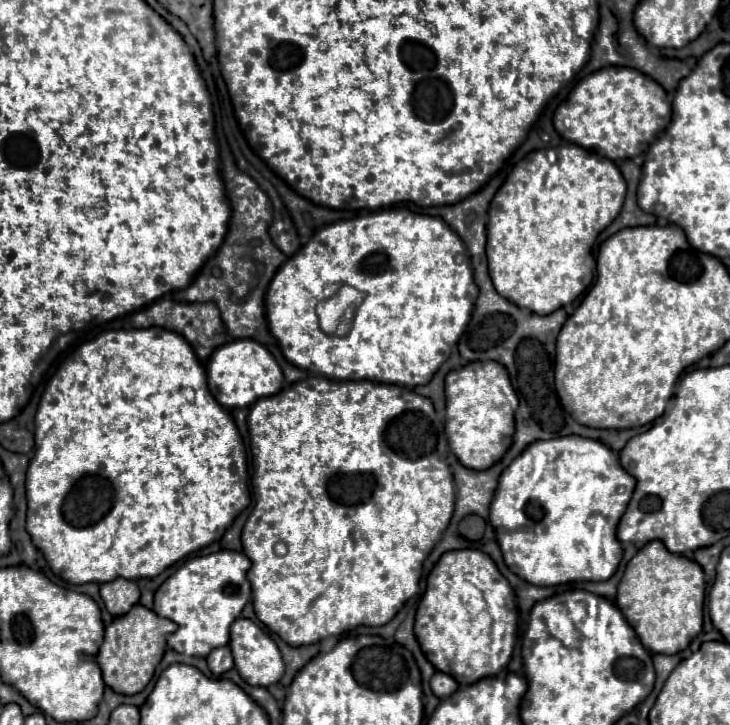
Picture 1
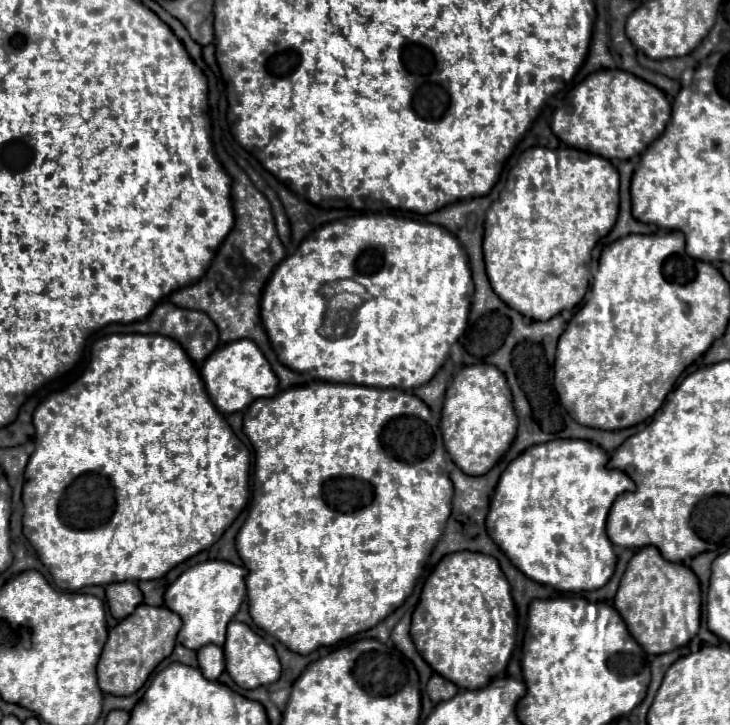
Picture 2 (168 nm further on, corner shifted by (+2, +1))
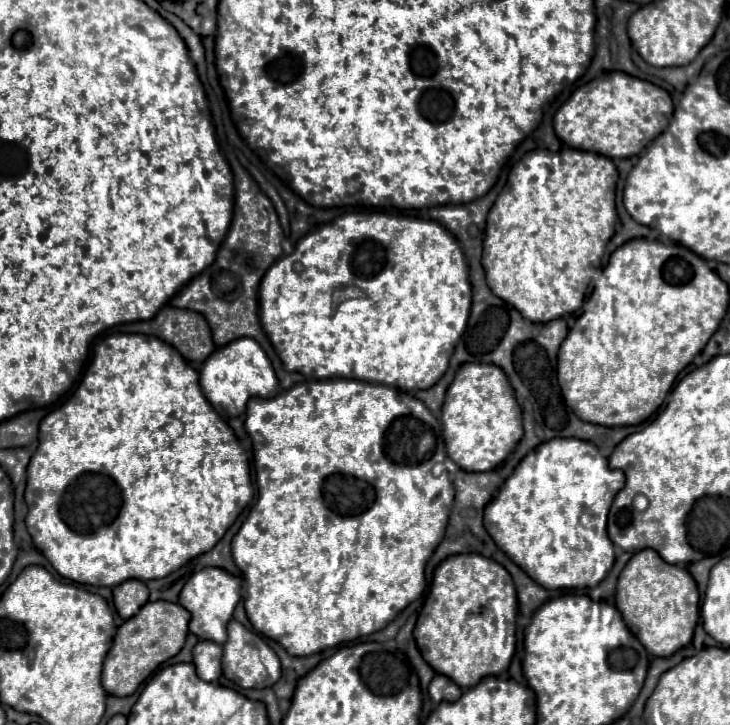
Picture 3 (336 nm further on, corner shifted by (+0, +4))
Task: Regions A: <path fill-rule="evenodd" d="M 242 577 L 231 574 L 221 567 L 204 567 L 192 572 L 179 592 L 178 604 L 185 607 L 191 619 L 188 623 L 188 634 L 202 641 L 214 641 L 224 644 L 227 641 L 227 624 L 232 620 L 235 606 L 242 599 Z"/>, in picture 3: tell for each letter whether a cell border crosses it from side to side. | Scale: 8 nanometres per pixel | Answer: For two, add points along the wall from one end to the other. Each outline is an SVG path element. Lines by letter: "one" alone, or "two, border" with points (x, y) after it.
A: one

